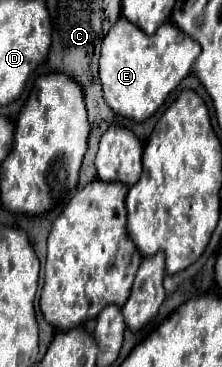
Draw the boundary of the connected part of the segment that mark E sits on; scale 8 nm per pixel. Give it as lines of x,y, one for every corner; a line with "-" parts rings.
120,17
102,43
100,83
104,99
114,113
132,121
146,121
190,73
198,55
200,45
174,23
164,23
154,35
146,35
134,23

